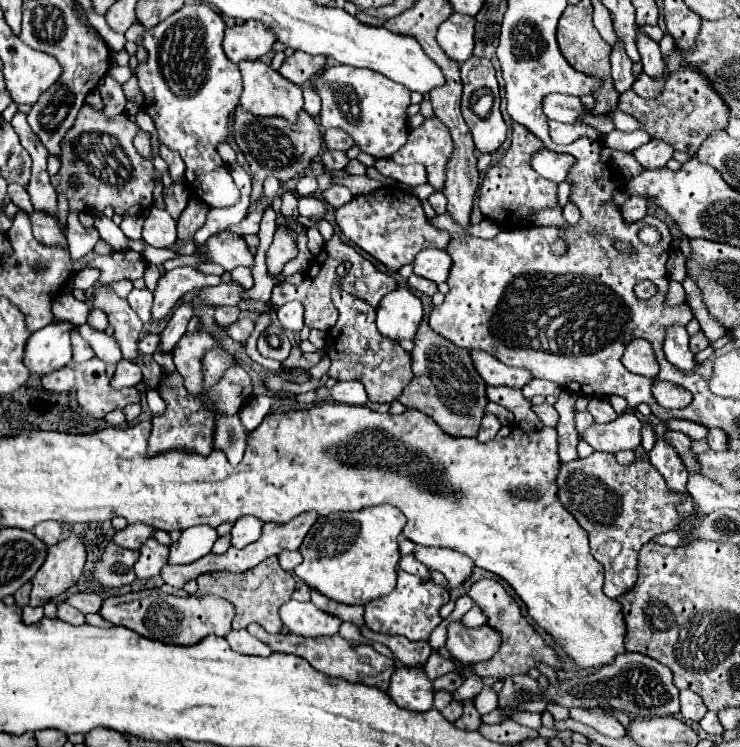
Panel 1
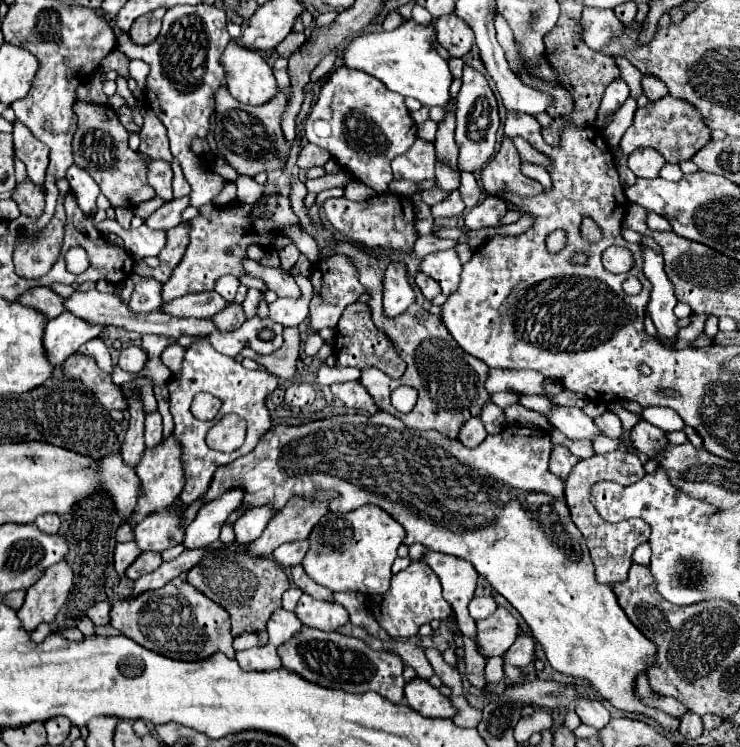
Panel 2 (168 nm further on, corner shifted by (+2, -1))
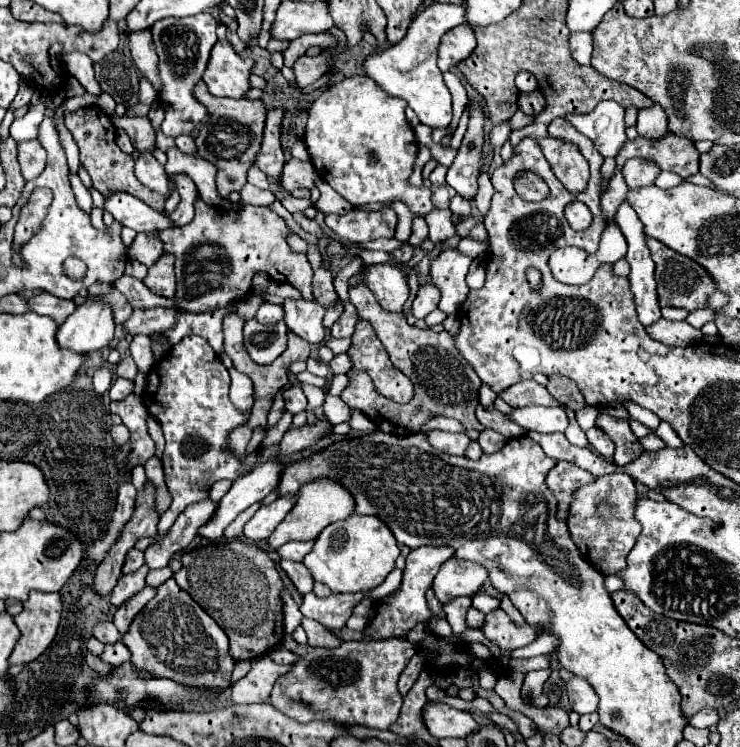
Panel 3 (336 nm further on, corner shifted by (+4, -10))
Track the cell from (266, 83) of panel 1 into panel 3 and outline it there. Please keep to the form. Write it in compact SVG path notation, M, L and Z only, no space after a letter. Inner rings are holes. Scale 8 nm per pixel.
M218 41L210 51L202 81L214 97L242 99L242 95L250 89L250 67L252 63L236 55L228 41Z

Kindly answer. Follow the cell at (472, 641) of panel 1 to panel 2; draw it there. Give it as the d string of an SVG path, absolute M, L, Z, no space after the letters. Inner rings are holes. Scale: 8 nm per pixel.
M498 608L496 614L476 624L478 654L482 654L484 658L502 656L514 644L516 636L518 636L518 622L508 610Z

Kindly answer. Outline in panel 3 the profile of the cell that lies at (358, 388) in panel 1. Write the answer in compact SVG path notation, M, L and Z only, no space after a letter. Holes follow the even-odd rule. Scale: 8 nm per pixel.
M292 385L290 389L284 391L284 401L286 401L286 409L290 413L300 413L306 407L306 395L302 393L302 385Z

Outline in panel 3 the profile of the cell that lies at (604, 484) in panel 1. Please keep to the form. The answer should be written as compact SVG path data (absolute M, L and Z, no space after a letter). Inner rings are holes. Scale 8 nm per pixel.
M624 473L596 477L594 483L586 485L586 487L578 489L578 493L574 493L572 515L570 515L570 521L568 521L570 537L578 545L580 553L596 569L600 569L604 575L612 575L612 573L620 571L622 567L626 567L626 555L630 553L630 549L634 547L634 543L640 535L640 523L634 517L636 501L638 501L636 485ZM602 501L606 501L614 509L616 517L606 521L598 515L598 503L602 503Z

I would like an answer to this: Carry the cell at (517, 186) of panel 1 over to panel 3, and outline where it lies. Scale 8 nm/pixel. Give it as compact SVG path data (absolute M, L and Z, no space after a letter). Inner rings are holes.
M522 171L514 179L514 189L524 201L542 201L548 195L548 185L532 171Z

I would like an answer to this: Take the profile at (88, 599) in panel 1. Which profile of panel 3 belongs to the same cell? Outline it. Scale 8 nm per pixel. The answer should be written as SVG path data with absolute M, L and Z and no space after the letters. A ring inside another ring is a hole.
M102 621L94 627L94 637L98 641L102 641L104 645L112 645L112 643L118 643L122 639L122 635L118 633L118 629L110 623L110 621Z

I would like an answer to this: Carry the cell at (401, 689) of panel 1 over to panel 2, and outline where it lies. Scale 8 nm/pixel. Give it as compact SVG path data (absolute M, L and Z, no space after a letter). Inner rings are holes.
M412 678L404 684L404 698L410 708L420 712L422 716L430 718L452 718L456 710L452 708L450 700L440 694L428 680Z

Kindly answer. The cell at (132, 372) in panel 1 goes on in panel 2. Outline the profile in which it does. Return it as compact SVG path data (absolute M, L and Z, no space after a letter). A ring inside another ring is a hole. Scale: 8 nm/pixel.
M128 346L128 348L122 350L120 360L118 360L118 366L120 366L122 370L130 372L130 374L138 374L138 372L144 368L146 360L148 360L148 356L146 356L146 352L144 352L142 348L138 348L138 346Z

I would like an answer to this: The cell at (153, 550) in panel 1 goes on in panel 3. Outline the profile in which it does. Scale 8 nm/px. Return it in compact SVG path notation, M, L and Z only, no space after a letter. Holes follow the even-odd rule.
M142 565L136 573L130 575L122 575L122 579L116 583L112 595L110 595L110 603L114 607L120 607L126 599L130 599L132 595L136 595L140 589L144 589L144 579L148 575L148 567Z

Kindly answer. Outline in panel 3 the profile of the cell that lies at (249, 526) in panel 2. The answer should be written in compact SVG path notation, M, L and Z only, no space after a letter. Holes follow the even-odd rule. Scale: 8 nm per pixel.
M280 495L274 503L262 505L244 527L246 539L254 543L268 539L270 533L278 527L278 523L282 523L282 519L290 513L296 501L298 501L298 495Z

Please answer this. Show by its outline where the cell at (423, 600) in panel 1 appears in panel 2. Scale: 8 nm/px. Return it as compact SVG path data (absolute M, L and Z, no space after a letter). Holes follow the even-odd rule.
M422 560L412 562L404 572L394 574L390 590L372 598L374 600L370 600L370 612L392 638L412 638L418 634L422 624L430 624L432 620L444 620L452 612L448 602L442 598L440 580Z

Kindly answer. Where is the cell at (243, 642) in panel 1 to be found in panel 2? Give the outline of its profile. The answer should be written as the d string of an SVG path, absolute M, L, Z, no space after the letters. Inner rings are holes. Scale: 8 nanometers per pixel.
M272 644L248 648L248 650L238 650L236 662L242 666L242 670L274 670L274 668L280 668L280 658L278 658Z

